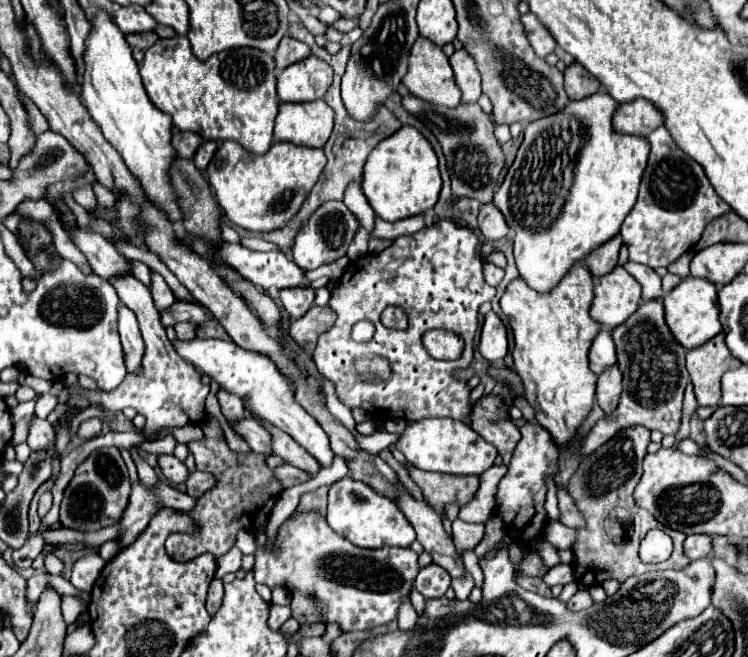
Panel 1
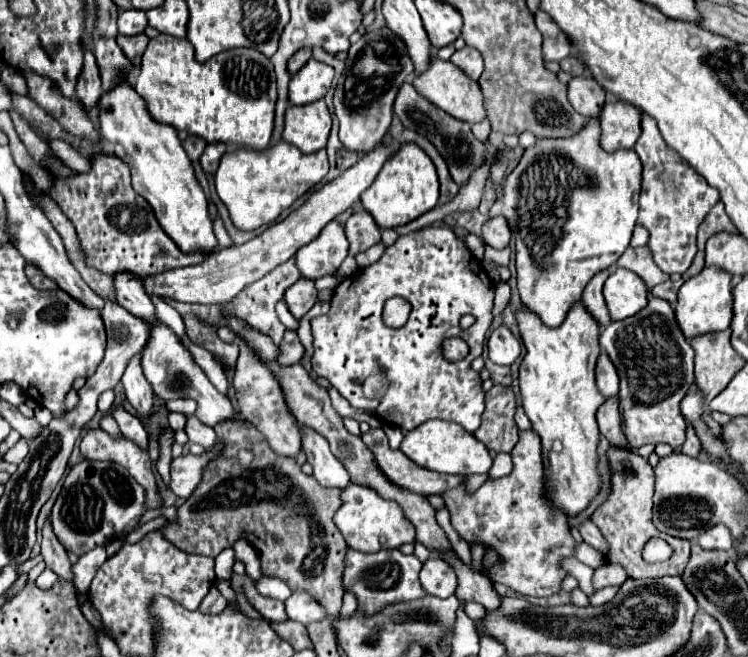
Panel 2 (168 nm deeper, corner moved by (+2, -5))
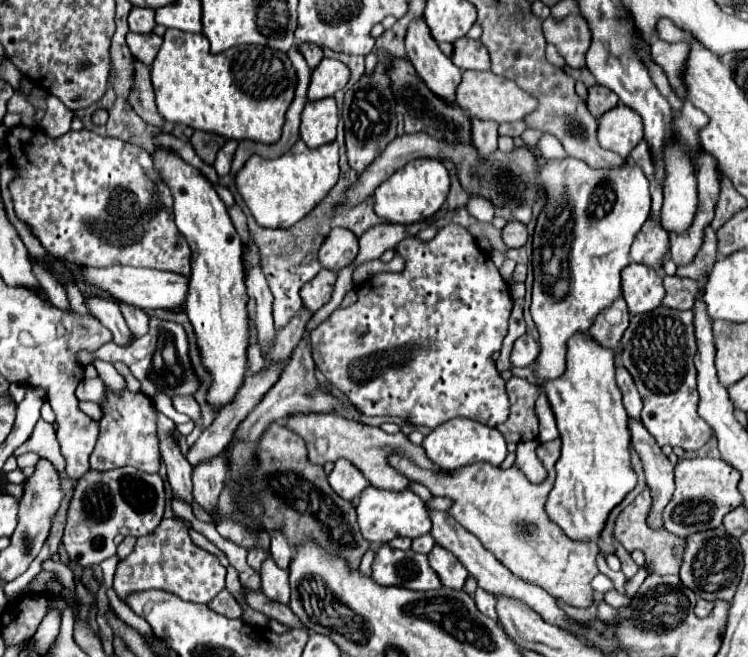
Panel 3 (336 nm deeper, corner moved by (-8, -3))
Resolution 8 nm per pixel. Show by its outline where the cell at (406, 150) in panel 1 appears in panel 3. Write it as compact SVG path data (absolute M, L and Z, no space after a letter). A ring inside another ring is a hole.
M419 158L411 160L403 170L397 170L387 182L375 190L375 214L387 222L413 224L417 220L433 216L447 200L449 194L449 172L441 160Z

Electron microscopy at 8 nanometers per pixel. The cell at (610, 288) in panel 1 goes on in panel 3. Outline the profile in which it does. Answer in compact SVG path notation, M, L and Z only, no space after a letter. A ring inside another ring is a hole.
M631 262L621 272L621 290L631 314L643 314L657 308L665 296L661 276L643 264Z

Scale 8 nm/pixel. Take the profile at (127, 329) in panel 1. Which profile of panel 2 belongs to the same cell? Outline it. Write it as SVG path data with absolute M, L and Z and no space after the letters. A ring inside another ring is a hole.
M139 354L135 358L131 358L121 382L123 382L129 404L137 412L137 418L147 426L151 410L153 410L153 390L143 376L143 370L139 364Z

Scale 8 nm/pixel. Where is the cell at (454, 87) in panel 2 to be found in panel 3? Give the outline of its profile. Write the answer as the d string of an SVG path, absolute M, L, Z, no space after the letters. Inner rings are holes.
M463 70L463 78L455 90L455 102L459 108L467 112L469 118L495 120L499 124L523 120L523 116L527 116L531 110L537 108L537 100L527 92L523 92L515 82L497 76L493 72L479 72L479 70Z

